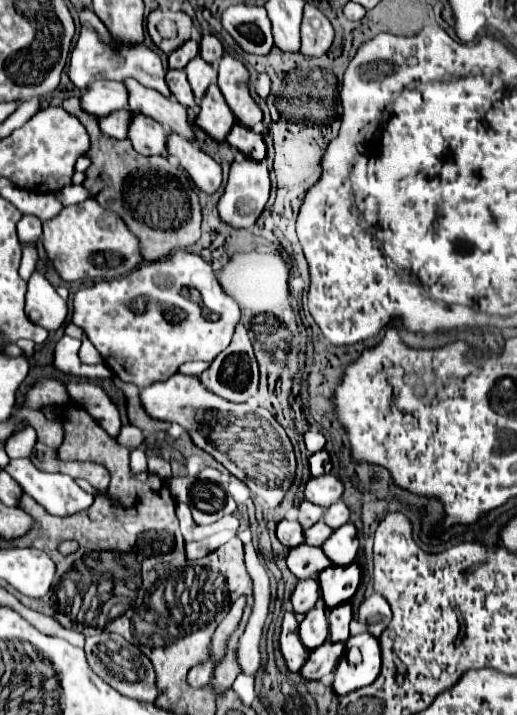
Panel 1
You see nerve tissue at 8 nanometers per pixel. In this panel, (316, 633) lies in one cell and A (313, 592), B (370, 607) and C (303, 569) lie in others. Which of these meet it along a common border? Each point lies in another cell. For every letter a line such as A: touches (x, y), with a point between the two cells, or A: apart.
A: touches (311, 608)
B: apart
C: apart

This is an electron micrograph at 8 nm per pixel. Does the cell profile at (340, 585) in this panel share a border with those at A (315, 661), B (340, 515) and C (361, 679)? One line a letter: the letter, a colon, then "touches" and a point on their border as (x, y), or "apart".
A: apart
B: apart
C: apart

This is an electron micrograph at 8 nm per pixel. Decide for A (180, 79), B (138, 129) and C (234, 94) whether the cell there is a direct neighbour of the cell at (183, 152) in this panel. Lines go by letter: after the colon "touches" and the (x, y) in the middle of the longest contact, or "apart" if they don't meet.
A: apart
B: touches (166, 142)
C: apart

